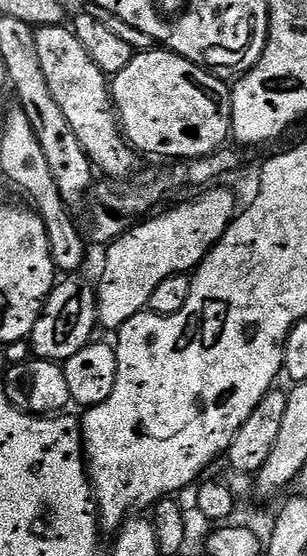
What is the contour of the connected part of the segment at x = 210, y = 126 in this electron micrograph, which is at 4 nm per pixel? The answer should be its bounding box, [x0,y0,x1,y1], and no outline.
[110,47,232,159]

